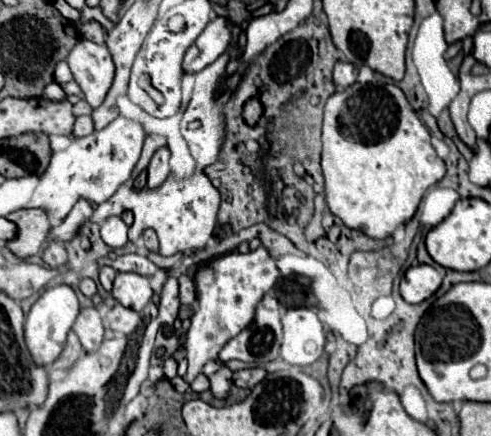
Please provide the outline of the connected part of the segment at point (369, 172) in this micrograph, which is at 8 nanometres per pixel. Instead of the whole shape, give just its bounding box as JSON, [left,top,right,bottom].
[321,82,445,238]

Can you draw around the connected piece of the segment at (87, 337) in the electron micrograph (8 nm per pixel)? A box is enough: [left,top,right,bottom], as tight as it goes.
[73,306,103,352]

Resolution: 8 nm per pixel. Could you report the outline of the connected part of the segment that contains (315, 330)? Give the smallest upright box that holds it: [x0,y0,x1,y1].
[281,308,325,366]

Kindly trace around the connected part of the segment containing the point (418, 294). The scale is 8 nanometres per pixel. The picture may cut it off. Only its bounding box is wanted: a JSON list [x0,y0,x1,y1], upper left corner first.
[401,264,441,304]

